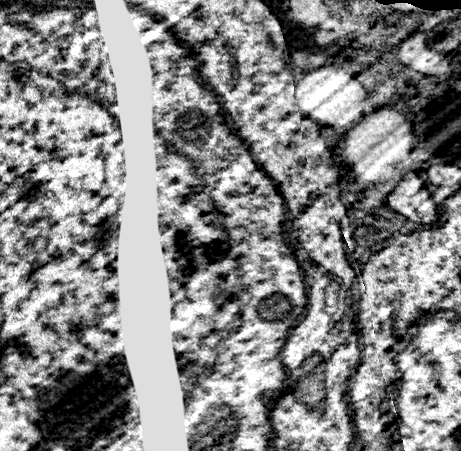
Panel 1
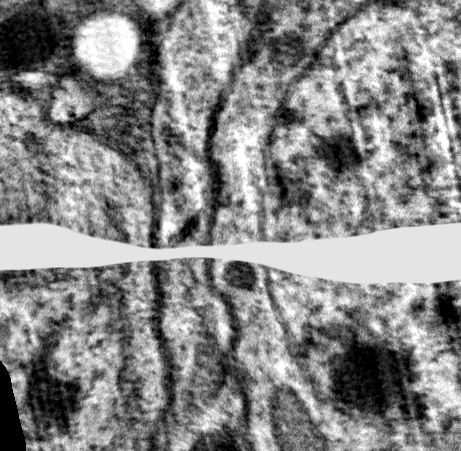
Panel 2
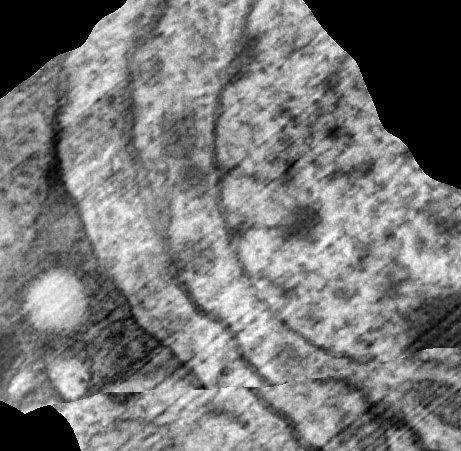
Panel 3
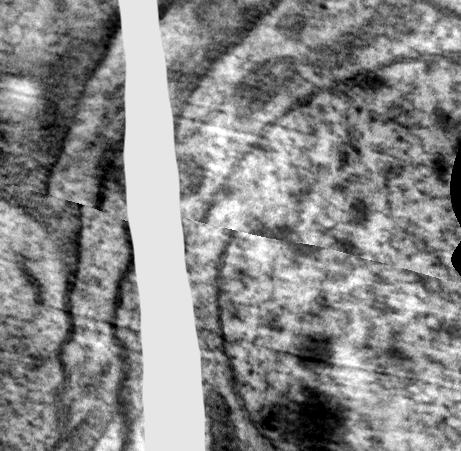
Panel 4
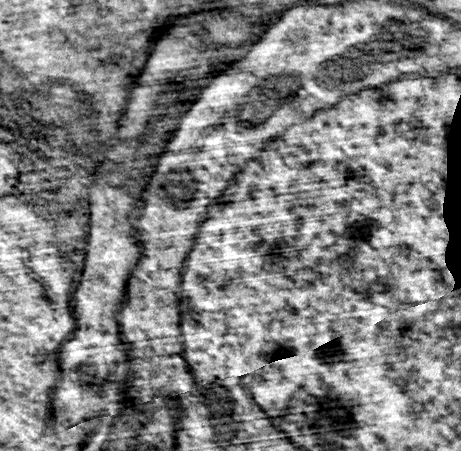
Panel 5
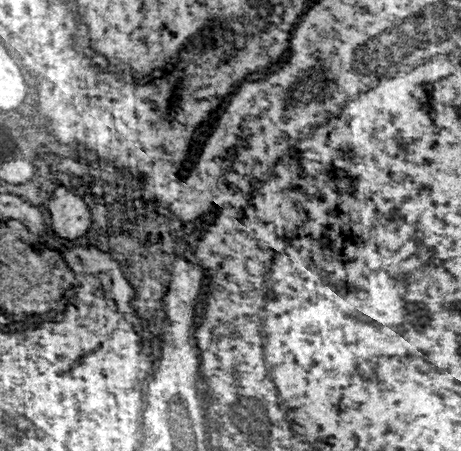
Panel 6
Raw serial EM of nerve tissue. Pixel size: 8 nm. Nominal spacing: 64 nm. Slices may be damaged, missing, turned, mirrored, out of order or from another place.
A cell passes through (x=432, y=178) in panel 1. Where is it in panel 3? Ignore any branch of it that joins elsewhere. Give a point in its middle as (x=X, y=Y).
(x=20, y=385)

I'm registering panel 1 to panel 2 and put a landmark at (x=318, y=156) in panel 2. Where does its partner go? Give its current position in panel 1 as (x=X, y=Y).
(x=165, y=233)

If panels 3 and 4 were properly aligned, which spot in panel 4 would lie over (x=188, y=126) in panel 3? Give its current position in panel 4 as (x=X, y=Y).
(x=273, y=87)

